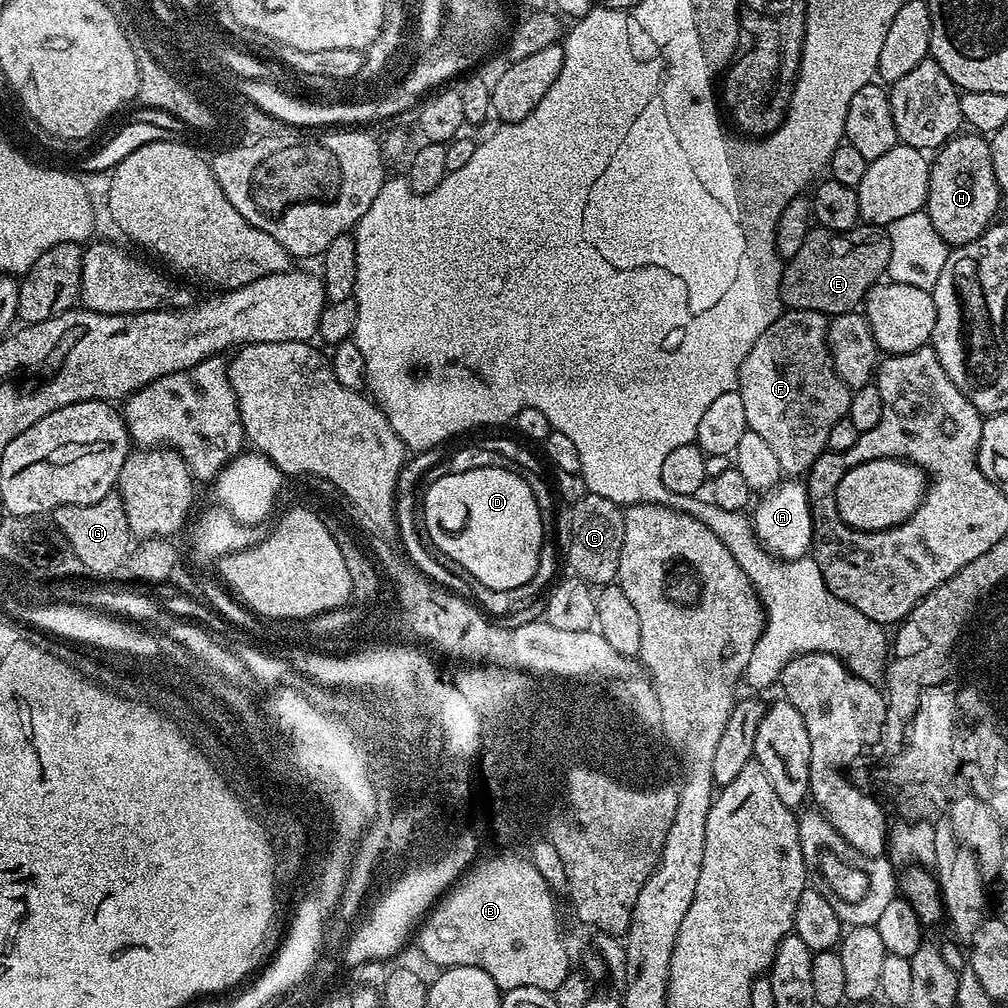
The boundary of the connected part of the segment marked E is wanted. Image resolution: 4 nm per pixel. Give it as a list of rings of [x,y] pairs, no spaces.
[[[819,226],[808,229],[798,254],[784,264],[780,302],[785,309],[814,310],[831,318],[855,312],[864,297],[887,273],[891,240],[876,226],[857,226],[848,232],[831,232]]]

